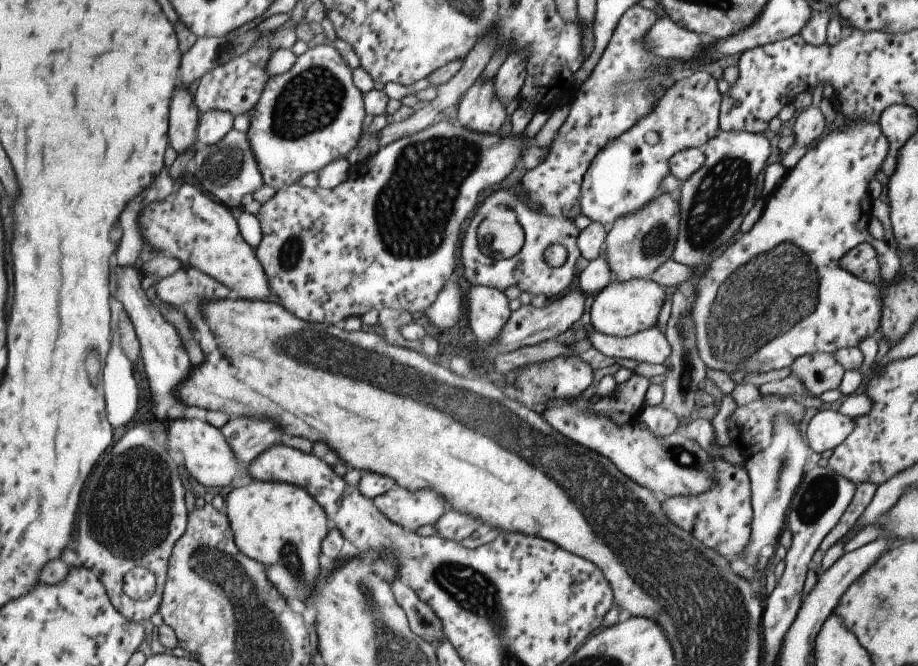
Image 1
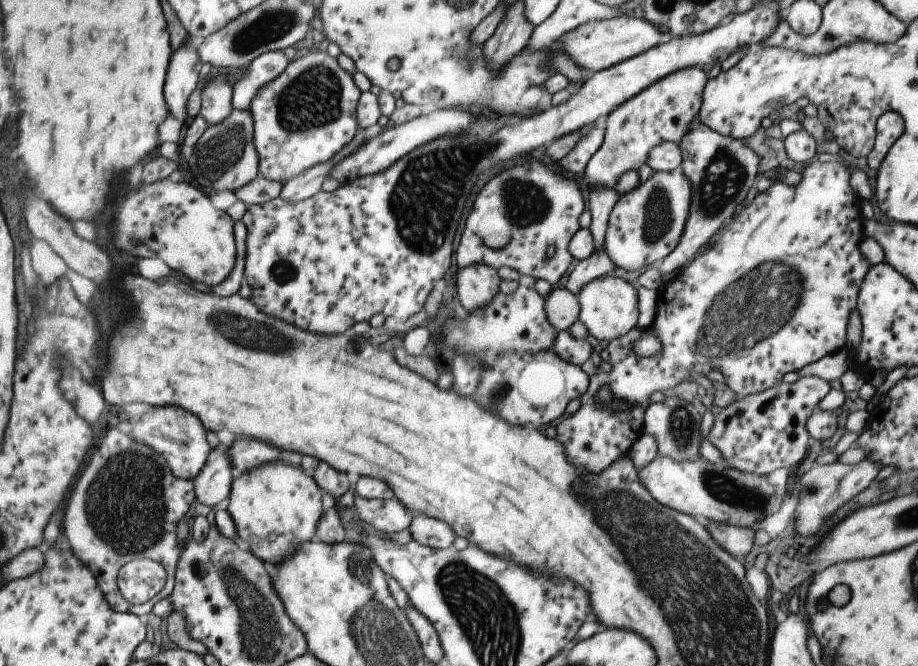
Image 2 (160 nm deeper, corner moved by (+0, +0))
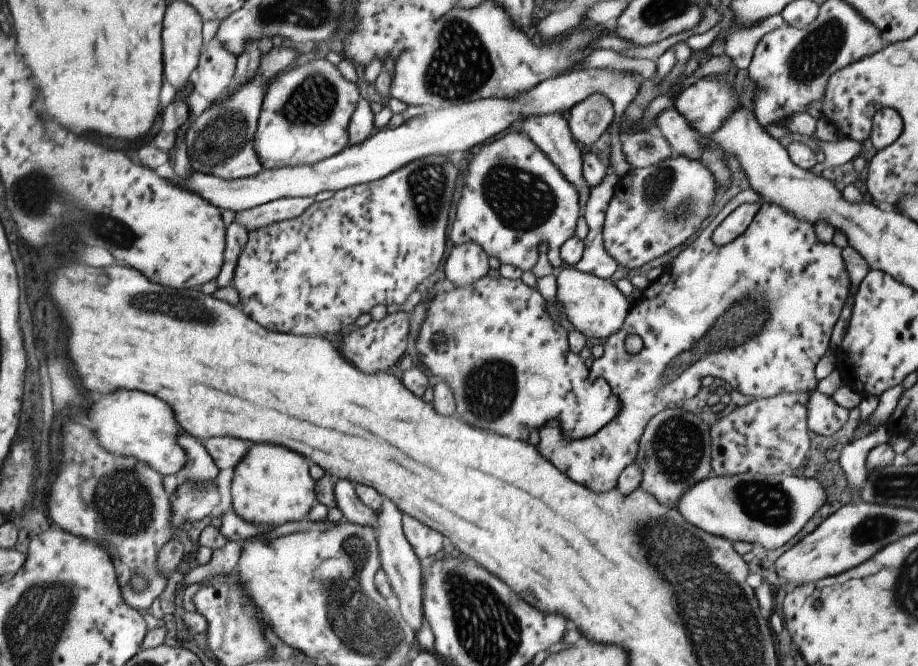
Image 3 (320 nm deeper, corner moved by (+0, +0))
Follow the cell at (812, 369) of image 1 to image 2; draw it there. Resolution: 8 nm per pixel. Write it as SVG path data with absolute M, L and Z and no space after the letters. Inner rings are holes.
M806 376L794 383L777 383L766 391L738 397L725 408L715 412L706 439L710 442L709 446L720 452L727 467L744 473L767 475L777 468L791 468L795 464L799 465L808 447L808 432L804 427L806 420L817 409L821 398L830 390L828 381L819 377Z

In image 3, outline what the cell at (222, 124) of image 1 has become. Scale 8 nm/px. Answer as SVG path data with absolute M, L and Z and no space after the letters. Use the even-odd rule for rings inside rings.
M212 37L200 50L195 67L198 80L193 89L210 104L215 102L229 86L235 67L236 56L228 52L217 37Z

